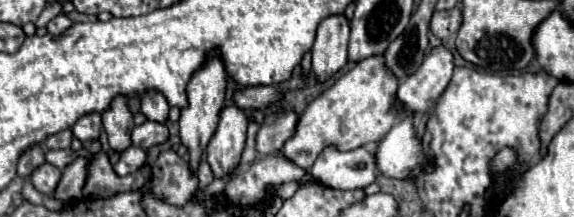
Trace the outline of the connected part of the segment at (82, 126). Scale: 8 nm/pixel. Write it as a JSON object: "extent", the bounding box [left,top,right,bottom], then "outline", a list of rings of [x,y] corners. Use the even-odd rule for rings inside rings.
{"extent":[72,113,102,143],"outline":[[[90,113],[90,115],[82,115],[78,119],[78,123],[74,123],[72,133],[74,137],[78,137],[82,143],[98,139],[102,129],[102,121],[100,121],[100,113]]]}

